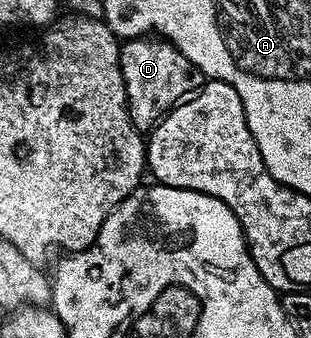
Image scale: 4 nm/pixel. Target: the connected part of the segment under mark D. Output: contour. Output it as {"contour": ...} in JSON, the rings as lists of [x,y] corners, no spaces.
{"contour":[[[156,36],[127,39],[120,47],[120,67],[126,84],[130,120],[141,132],[152,127],[178,103],[204,85],[206,79],[200,69],[178,48]]]}

